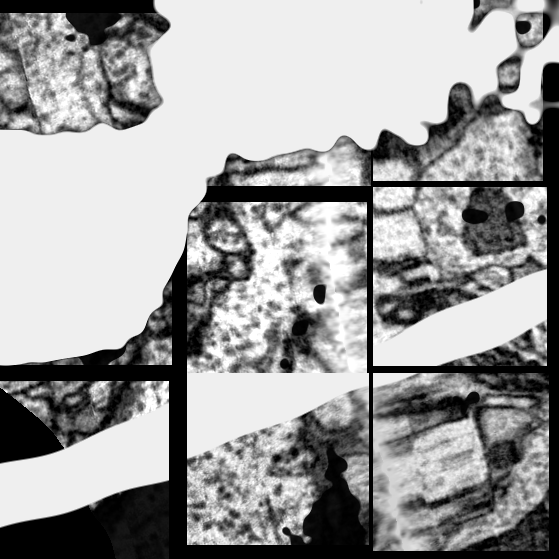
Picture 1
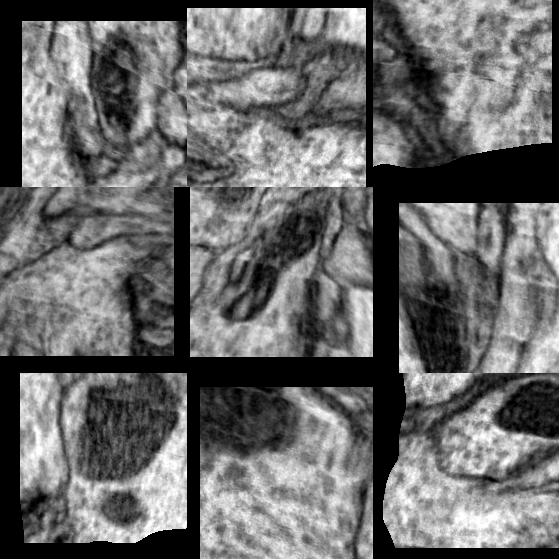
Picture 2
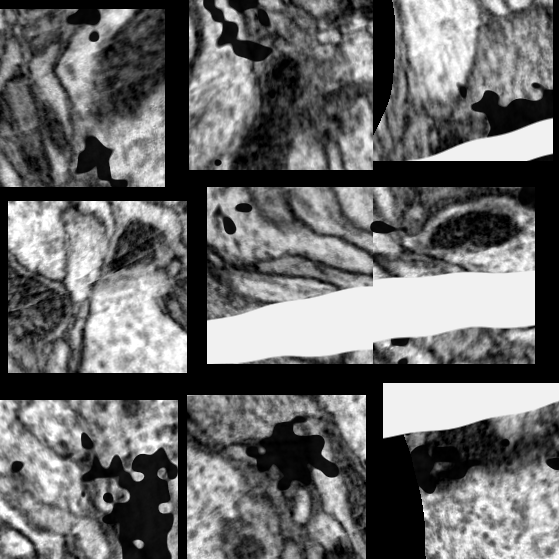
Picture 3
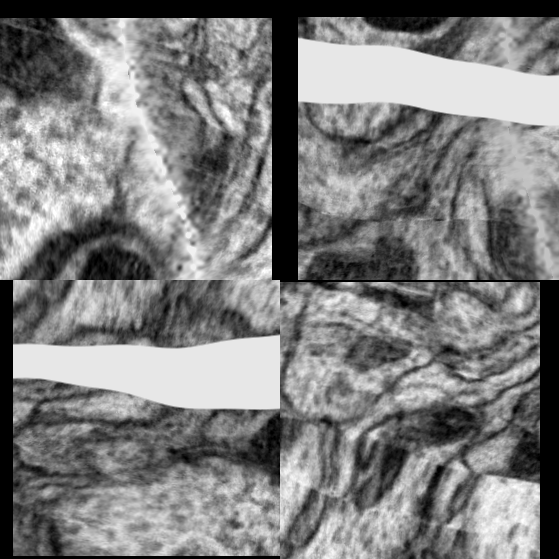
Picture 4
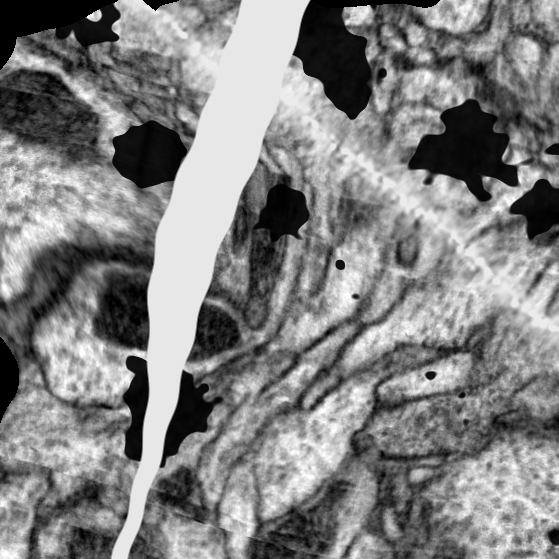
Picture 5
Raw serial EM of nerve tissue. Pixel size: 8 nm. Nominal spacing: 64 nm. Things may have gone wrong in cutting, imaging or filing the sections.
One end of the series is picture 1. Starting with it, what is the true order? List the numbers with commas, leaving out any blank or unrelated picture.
1, 2, 4, 5, 3

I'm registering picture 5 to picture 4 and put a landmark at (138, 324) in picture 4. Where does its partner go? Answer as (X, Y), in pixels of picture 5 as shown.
(461, 343)

